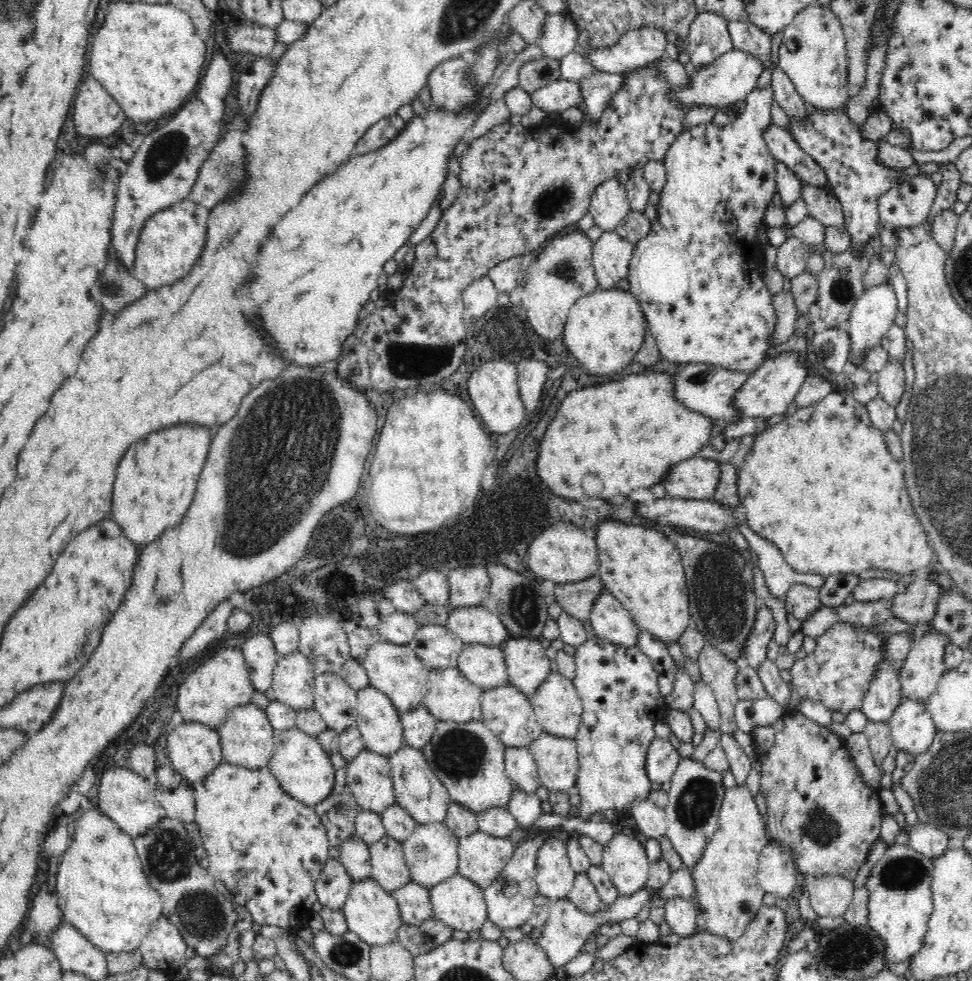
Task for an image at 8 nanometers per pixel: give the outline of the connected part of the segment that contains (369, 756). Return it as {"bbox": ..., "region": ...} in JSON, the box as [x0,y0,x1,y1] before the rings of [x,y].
{"bbox":[348,749,396,815],"region":[[[364,749],[348,763],[348,788],[364,811],[381,815],[396,803],[387,757]]]}

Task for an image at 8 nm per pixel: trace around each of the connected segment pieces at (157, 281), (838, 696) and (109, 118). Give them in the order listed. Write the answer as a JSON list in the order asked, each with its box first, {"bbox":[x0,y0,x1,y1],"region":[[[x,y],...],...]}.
[{"bbox":[133,198,209,288],"region":[[[190,198],[155,212],[144,223],[138,244],[136,244],[136,262],[134,262],[136,270],[133,270],[136,278],[144,282],[144,286],[148,288],[168,286],[168,284],[174,284],[176,280],[182,280],[198,262],[204,250],[208,216],[209,210]]]},{"bbox":[789,621,886,714],"region":[[[842,621],[833,624],[816,638],[813,652],[797,659],[789,670],[797,695],[802,699],[816,700],[831,711],[838,710],[842,714],[861,708],[864,695],[875,677],[877,664],[883,658],[886,635],[860,631],[856,627],[859,625]]]},{"bbox":[72,78,126,136],"region":[[[86,78],[76,94],[72,120],[82,136],[110,136],[122,126],[126,116],[94,78]]]}]

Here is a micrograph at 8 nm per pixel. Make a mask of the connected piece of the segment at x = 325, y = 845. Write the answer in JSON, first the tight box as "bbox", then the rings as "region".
{"bbox":[193,761,331,928],"region":[[[224,761],[198,784],[195,784],[193,789],[196,806],[195,824],[199,827],[199,837],[205,849],[205,856],[209,860],[209,866],[206,868],[209,876],[214,878],[214,880],[224,882],[226,888],[233,894],[235,902],[248,909],[248,912],[252,915],[253,922],[256,922],[256,924],[268,924],[282,928],[294,928],[294,926],[300,928],[306,925],[313,913],[312,904],[317,900],[317,893],[315,892],[316,882],[322,873],[324,864],[329,860],[329,848],[331,847],[324,824],[316,815],[315,810],[284,792],[278,779],[270,772],[267,766],[261,769],[249,769]]]}

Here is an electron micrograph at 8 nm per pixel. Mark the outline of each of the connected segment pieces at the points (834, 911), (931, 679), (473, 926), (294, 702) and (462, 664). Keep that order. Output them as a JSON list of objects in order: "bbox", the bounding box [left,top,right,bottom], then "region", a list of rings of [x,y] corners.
[{"bbox":[807,875,855,917],"region":[[[838,875],[820,877],[814,888],[807,890],[816,917],[843,916],[855,892],[853,880]]]},{"bbox":[899,628,950,704],"region":[[[932,628],[912,645],[899,674],[902,698],[927,704],[947,671],[944,667],[944,652],[950,643],[946,635]]]},{"bbox":[429,874,487,930],"region":[[[454,874],[429,890],[433,916],[452,930],[480,930],[487,918],[483,890],[472,880]]]},{"bbox":[271,650,315,712],"region":[[[299,650],[281,656],[271,684],[275,700],[297,712],[312,708],[315,675],[310,661]]]},{"bbox":[457,644,508,690],"region":[[[464,644],[457,667],[472,684],[482,690],[508,684],[508,673],[501,647]]]}]

